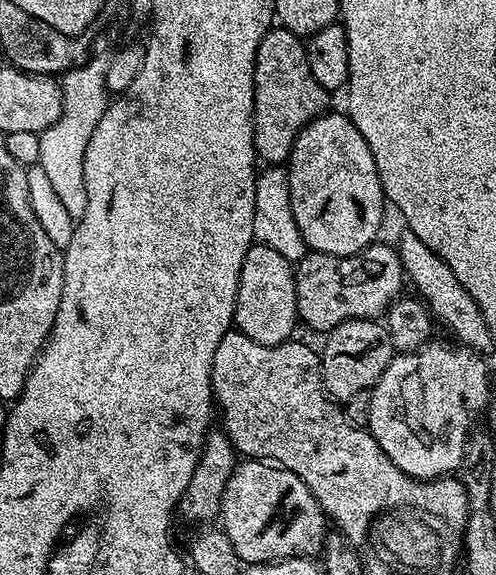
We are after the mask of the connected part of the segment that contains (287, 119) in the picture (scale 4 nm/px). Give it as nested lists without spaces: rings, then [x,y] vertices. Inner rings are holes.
[[[283,27],[268,30],[256,48],[252,80],[252,138],[257,158],[268,165],[283,166],[296,142],[296,136],[315,117],[329,108],[329,90],[314,79],[301,38]]]

